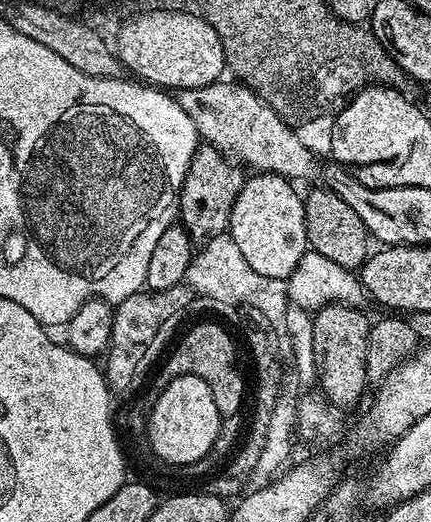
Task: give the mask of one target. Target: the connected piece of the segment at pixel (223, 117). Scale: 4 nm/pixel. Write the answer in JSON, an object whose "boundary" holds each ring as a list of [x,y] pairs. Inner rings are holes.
{"boundary":[[[222,79],[199,88],[183,88],[174,92],[179,107],[187,111],[191,121],[195,124],[198,136],[206,143],[216,147],[225,156],[226,160],[234,164],[251,166],[256,172],[277,173],[281,177],[288,177],[292,181],[311,179],[316,173],[318,176],[319,165],[312,151],[303,143],[302,139],[292,126],[286,124],[280,115],[253,89],[247,88],[238,81],[227,82]]]}

